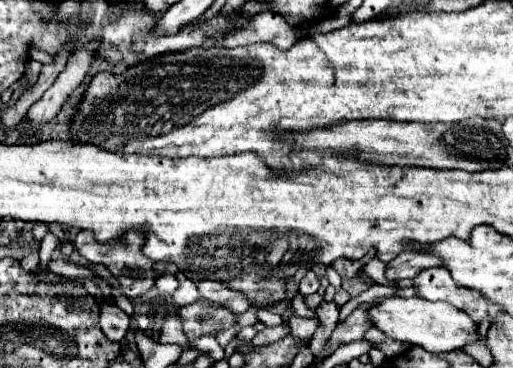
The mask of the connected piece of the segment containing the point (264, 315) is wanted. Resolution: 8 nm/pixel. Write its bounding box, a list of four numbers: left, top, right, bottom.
[257,309,283,326]

